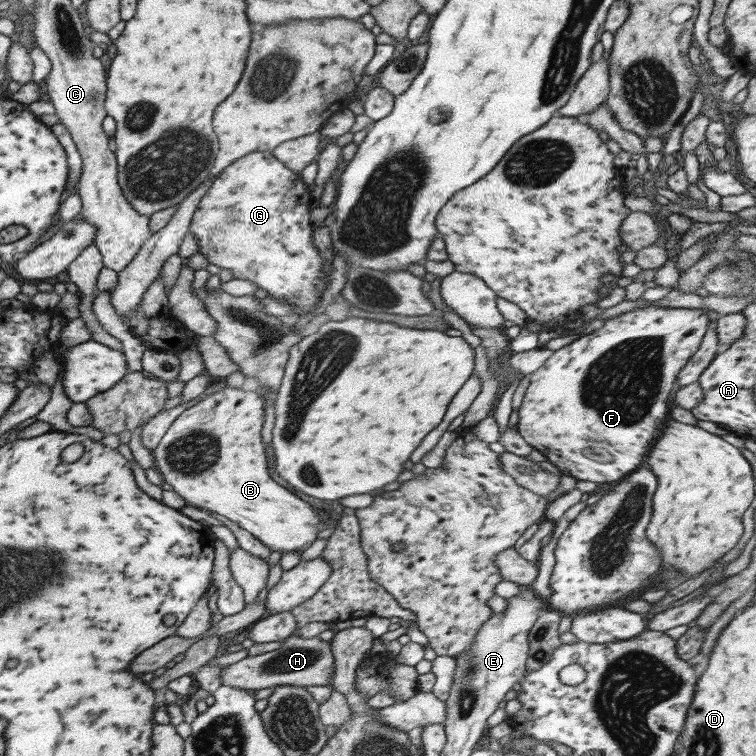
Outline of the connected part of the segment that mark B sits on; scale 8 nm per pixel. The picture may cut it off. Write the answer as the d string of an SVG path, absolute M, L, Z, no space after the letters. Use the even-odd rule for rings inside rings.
M227 387L210 396L204 396L198 404L188 408L174 420L159 445L152 450L154 468L164 477L163 482L170 484L172 490L182 496L184 506L200 506L226 516L240 528L248 530L272 552L281 555L302 552L317 539L316 535L323 529L321 520L309 504L299 496L290 494L286 488L270 478L266 470L268 456L261 435L264 419L265 402L258 391L246 392L241 388Z

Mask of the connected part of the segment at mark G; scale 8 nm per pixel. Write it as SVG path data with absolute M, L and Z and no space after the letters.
M271 151L251 152L229 164L214 178L193 214L189 232L198 239L198 253L203 254L209 264L216 264L220 270L231 270L234 278L250 280L269 296L287 300L306 313L317 306L329 280L323 269L324 257L314 244L311 202L309 187L299 173L280 162Z

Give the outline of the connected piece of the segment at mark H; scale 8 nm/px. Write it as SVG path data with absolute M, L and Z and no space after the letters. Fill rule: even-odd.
M296 631L283 641L280 648L255 657L248 655L244 659L224 667L219 679L224 686L253 691L272 688L279 684L294 684L302 687L324 686L332 682L333 670L334 655L331 641L322 641L318 637L302 638Z

